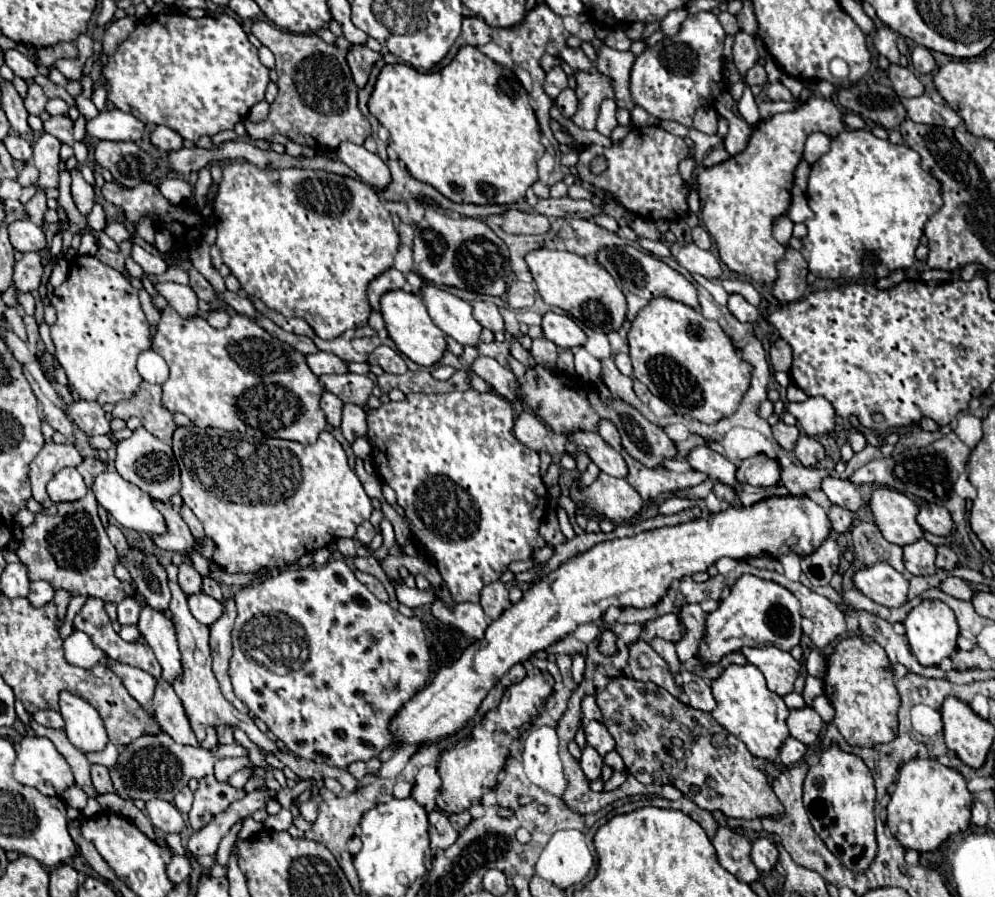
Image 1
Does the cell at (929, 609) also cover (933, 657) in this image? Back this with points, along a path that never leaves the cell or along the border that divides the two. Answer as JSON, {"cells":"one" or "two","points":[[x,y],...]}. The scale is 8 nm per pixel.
{"cells":"one","points":[[935,657]]}

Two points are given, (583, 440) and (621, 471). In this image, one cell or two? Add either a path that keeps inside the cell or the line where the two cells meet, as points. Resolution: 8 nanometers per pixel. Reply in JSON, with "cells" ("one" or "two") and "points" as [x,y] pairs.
{"cells":"one","points":[[611,458]]}

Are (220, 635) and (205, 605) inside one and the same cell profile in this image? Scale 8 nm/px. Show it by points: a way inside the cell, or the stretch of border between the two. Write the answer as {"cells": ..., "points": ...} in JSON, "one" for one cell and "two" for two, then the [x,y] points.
{"cells":"two","points":[[210,627],[215,622],[217,622],[217,620],[221,618],[221,616],[225,613],[226,608],[223,602]]}

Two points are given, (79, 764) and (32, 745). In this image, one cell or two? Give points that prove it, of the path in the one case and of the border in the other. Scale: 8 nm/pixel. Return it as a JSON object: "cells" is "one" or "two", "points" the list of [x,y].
{"cells":"two","points":[[31,732],[34,732],[37,736],[49,738],[53,742],[59,754],[69,763],[73,771],[75,784]]}

